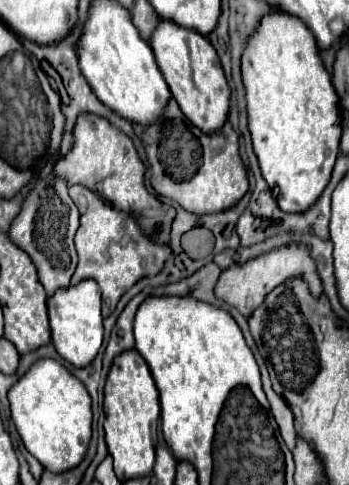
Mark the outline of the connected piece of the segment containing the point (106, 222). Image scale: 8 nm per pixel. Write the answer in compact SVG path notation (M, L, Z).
M74 184L70 186L70 196L80 210L80 228L76 234L78 266L72 276L72 282L94 278L102 290L102 314L108 316L116 308L120 296L128 288L132 288L142 276L158 274L172 252L170 246L156 244L154 240L150 240L136 224L136 218L112 208L102 198L92 194L90 188Z

